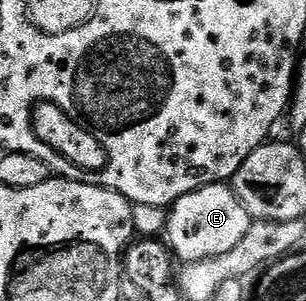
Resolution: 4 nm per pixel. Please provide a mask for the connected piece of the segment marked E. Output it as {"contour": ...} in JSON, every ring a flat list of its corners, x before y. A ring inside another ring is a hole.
{"contour":[[228,183,208,184,191,194,183,194,168,209,169,221,163,233,168,249,182,265,203,262,227,254,243,242,249,232,249,211,239,202]]}

